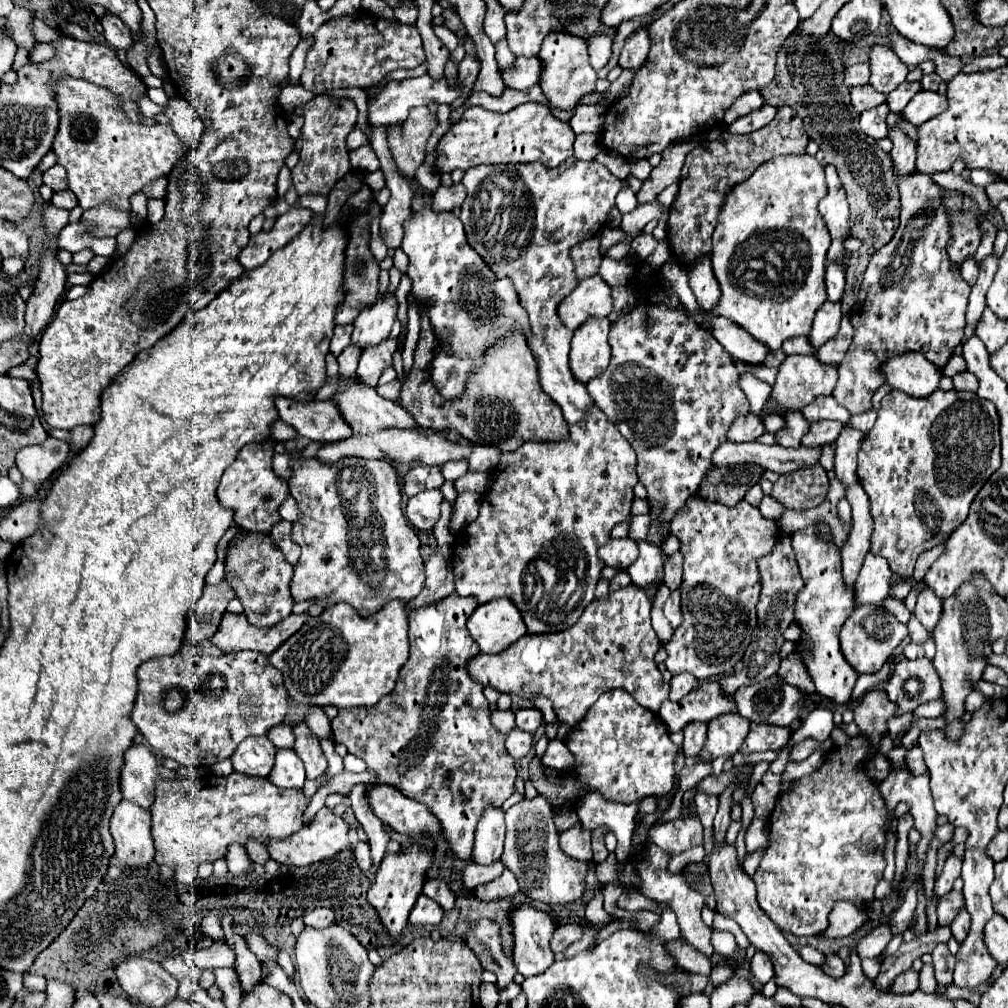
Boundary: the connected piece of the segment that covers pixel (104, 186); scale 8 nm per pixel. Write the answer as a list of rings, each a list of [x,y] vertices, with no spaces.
[[[77,78],[59,80],[55,86],[55,100],[59,104],[61,122],[53,142],[53,152],[57,154],[57,164],[67,170],[69,190],[77,196],[79,206],[85,210],[95,208],[107,198],[113,200],[117,208],[129,210],[131,194],[139,192],[141,186],[153,178],[167,176],[187,154],[181,138],[171,126],[133,124],[119,108],[117,98],[109,90],[91,82]]]

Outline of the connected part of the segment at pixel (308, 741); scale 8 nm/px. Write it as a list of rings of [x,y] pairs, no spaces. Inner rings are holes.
[[[303,722],[293,724],[293,732],[295,732],[295,752],[307,768],[307,778],[321,780],[321,786],[329,784],[329,776],[325,774],[327,758],[319,748],[319,738],[313,736],[313,732]]]

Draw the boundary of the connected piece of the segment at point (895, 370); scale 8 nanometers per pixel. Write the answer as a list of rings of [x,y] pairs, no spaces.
[[[919,352],[889,358],[889,362],[883,364],[881,374],[885,376],[887,384],[917,398],[933,394],[933,390],[939,388],[939,380],[943,376],[941,368],[929,364],[929,360]]]

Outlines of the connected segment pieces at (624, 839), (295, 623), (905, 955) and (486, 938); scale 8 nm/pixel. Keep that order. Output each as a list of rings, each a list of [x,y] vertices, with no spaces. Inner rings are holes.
[[[589,790],[577,804],[577,814],[581,824],[587,830],[593,830],[597,826],[607,826],[617,836],[617,860],[623,862],[629,858],[631,850],[631,836],[635,829],[635,815],[642,799],[630,804],[615,802],[603,798],[599,792]]]
[[[225,612],[221,618],[219,630],[211,638],[211,644],[223,652],[255,650],[269,656],[289,636],[293,636],[305,620],[307,620],[305,614],[299,614],[299,616],[291,614],[273,628],[257,628],[257,626],[251,626],[243,614]]]
[[[937,926],[935,930],[927,930],[925,934],[921,934],[921,938],[915,938],[911,942],[903,942],[899,946],[899,950],[889,956],[889,958],[883,958],[881,962],[881,972],[879,976],[875,978],[875,984],[879,990],[889,990],[889,986],[893,984],[895,976],[899,976],[901,972],[909,970],[913,960],[915,958],[921,958],[923,954],[931,954],[933,948],[943,942],[947,944],[951,938],[951,928],[949,926]]]
[[[483,918],[477,924],[473,924],[465,934],[465,944],[477,954],[485,970],[497,974],[497,988],[503,990],[513,982],[517,966],[509,956],[505,956],[501,944],[501,932],[495,922]]]

